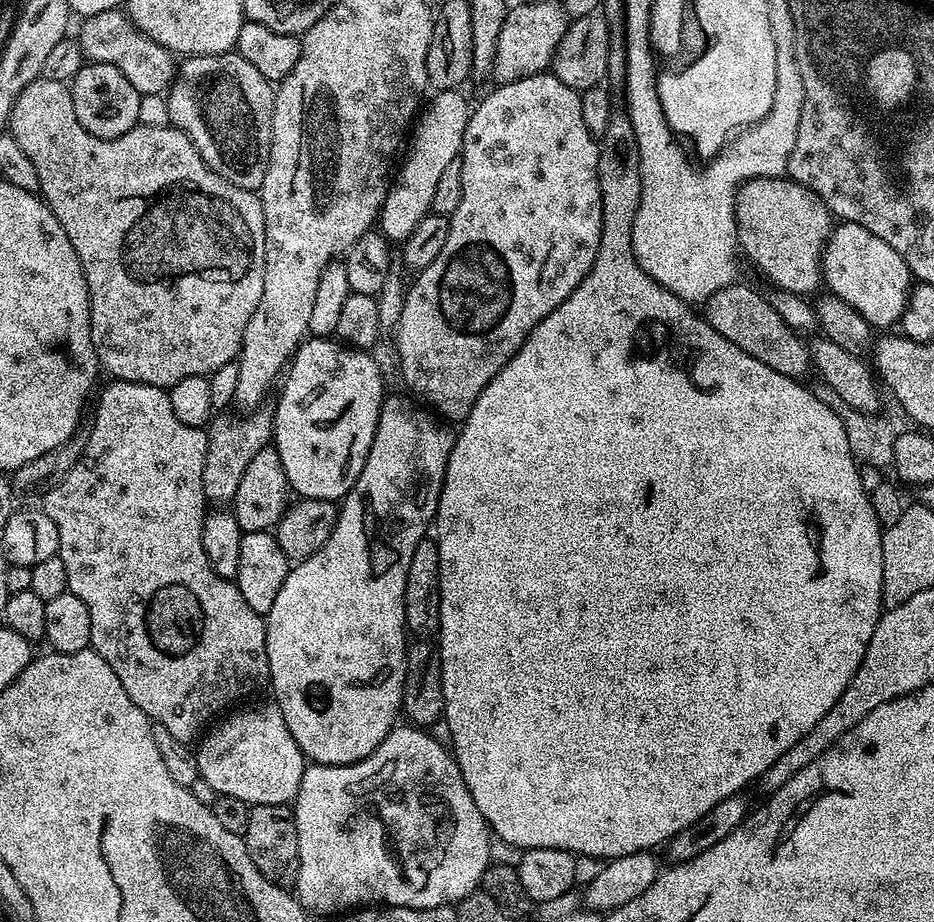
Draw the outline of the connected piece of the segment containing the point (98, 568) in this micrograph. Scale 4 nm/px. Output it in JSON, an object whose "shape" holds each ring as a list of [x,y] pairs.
{"shape":[[[113,379],[108,383],[112,384],[106,385],[101,390],[100,401],[96,404],[96,417],[93,418],[88,428],[84,457],[78,462],[78,466],[70,469],[70,474],[66,474],[66,478],[62,478],[62,482],[58,482],[58,486],[43,493],[42,510],[58,528],[58,542],[60,543],[58,555],[62,558],[62,566],[66,566],[68,591],[82,598],[82,602],[86,602],[86,610],[90,610],[92,651],[106,658],[106,662],[110,662],[110,670],[118,674],[118,682],[122,682],[126,694],[130,694],[130,702],[134,702],[138,710],[146,713],[149,720],[166,726],[174,738],[192,742],[221,713],[231,709],[233,707],[231,704],[235,700],[244,700],[247,696],[254,695],[259,688],[269,687],[270,662],[266,654],[266,620],[254,610],[250,610],[246,598],[242,598],[235,582],[222,578],[210,566],[206,558],[206,550],[202,546],[202,530],[206,515],[202,470],[206,466],[207,431],[204,428],[186,426],[178,422],[174,410],[170,407],[170,398],[165,389],[129,380]]]}

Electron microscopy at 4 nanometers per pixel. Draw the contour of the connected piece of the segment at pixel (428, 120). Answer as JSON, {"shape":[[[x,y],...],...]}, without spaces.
{"shape":[[[454,88],[437,91],[436,97],[429,104],[427,101],[415,117],[410,143],[407,145],[408,153],[407,148],[403,153],[404,165],[401,166],[400,173],[399,168],[395,173],[378,217],[379,231],[389,241],[402,242],[411,234],[414,226],[418,226],[418,222],[422,222],[422,218],[432,211],[434,186],[438,186],[446,166],[450,166],[450,162],[459,157],[470,115],[470,103],[462,93],[463,91]]]}

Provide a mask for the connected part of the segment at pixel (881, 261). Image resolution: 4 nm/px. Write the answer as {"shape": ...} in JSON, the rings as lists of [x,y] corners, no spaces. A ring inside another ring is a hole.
{"shape":[[[847,222],[837,223],[833,227],[832,235],[828,237],[828,245],[824,248],[822,257],[822,280],[826,288],[828,284],[827,291],[831,295],[842,298],[842,302],[850,302],[850,306],[854,306],[854,310],[858,310],[858,314],[866,318],[873,330],[888,330],[891,329],[888,328],[891,324],[892,327],[899,325],[900,316],[908,301],[908,293],[914,284],[908,263],[902,258],[902,254],[898,254],[898,250],[894,250],[894,246],[886,246],[886,242],[878,238],[878,234],[870,234],[870,230]]]}

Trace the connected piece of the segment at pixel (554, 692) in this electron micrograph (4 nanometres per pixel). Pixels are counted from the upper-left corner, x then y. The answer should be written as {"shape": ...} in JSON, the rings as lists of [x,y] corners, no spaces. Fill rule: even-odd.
{"shape":[[[613,111],[610,126],[599,141],[600,157],[598,158],[598,186],[602,190],[602,226],[600,227],[600,245],[596,261],[586,274],[586,278],[524,340],[524,345],[513,354],[494,374],[494,378],[484,387],[482,394],[474,402],[470,414],[459,425],[460,433],[455,433],[448,465],[444,471],[444,485],[440,491],[440,501],[436,507],[434,521],[434,539],[438,546],[440,559],[440,631],[438,633],[438,653],[440,657],[442,694],[444,695],[443,720],[449,723],[453,735],[451,751],[456,758],[456,765],[462,770],[462,778],[470,790],[470,798],[474,798],[474,806],[488,823],[489,829],[501,841],[514,847],[527,850],[529,848],[557,848],[563,852],[581,856],[599,856],[607,862],[618,859],[619,856],[656,850],[660,844],[667,845],[673,836],[696,824],[718,802],[730,798],[735,792],[744,792],[747,784],[759,781],[760,775],[790,746],[794,746],[822,717],[842,698],[842,690],[854,678],[862,658],[866,654],[866,646],[874,634],[874,626],[880,621],[882,611],[882,529],[874,514],[874,506],[870,499],[869,489],[864,488],[864,480],[860,477],[858,461],[852,456],[850,445],[846,440],[846,429],[842,418],[826,406],[826,403],[816,397],[812,388],[803,388],[799,379],[778,374],[778,370],[770,370],[766,362],[758,362],[746,350],[738,350],[734,342],[722,338],[714,326],[710,326],[703,315],[693,305],[682,298],[670,294],[666,286],[654,282],[646,270],[636,260],[632,249],[632,223],[638,210],[638,202],[642,194],[640,181],[640,159],[638,158],[638,142],[634,138],[634,126],[630,122],[627,111]]]}

